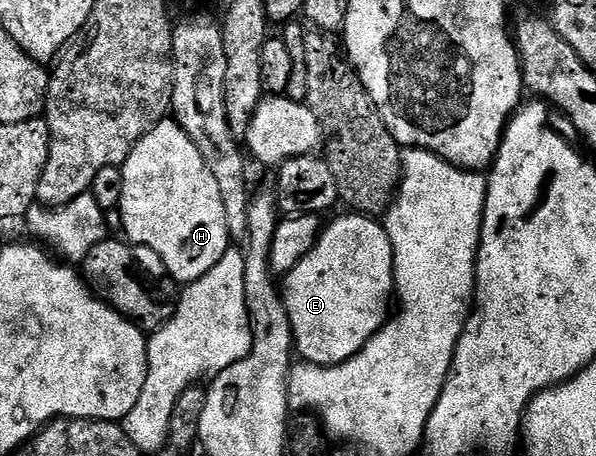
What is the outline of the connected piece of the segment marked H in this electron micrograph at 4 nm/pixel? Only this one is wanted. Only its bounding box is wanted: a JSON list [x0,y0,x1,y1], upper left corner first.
[119,117,230,285]

